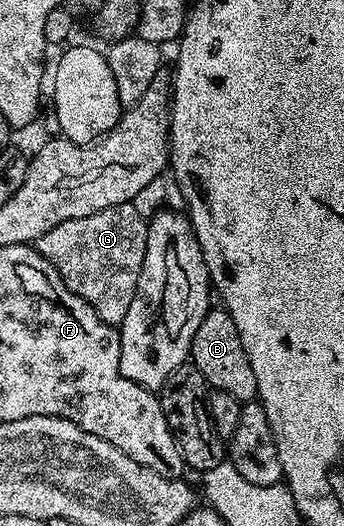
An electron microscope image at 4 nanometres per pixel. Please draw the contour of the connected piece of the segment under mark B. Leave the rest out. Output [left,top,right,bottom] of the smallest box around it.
[189,307,257,403]

